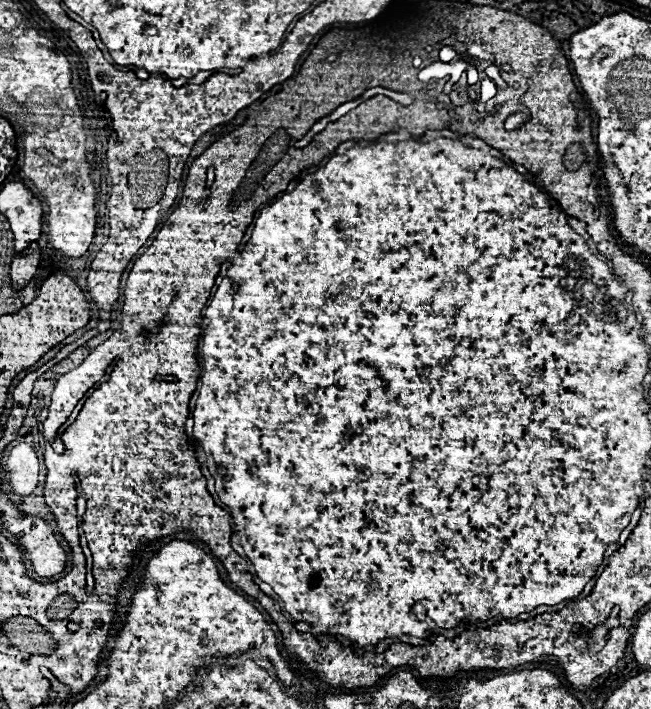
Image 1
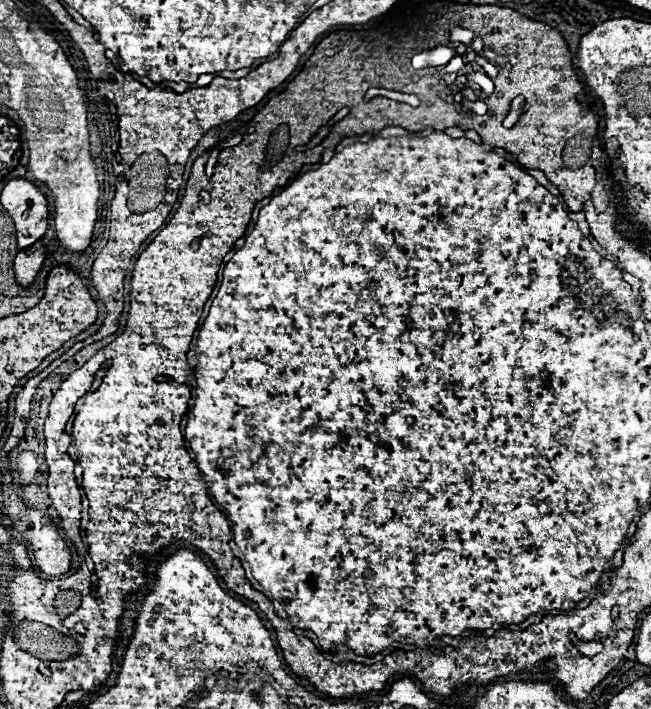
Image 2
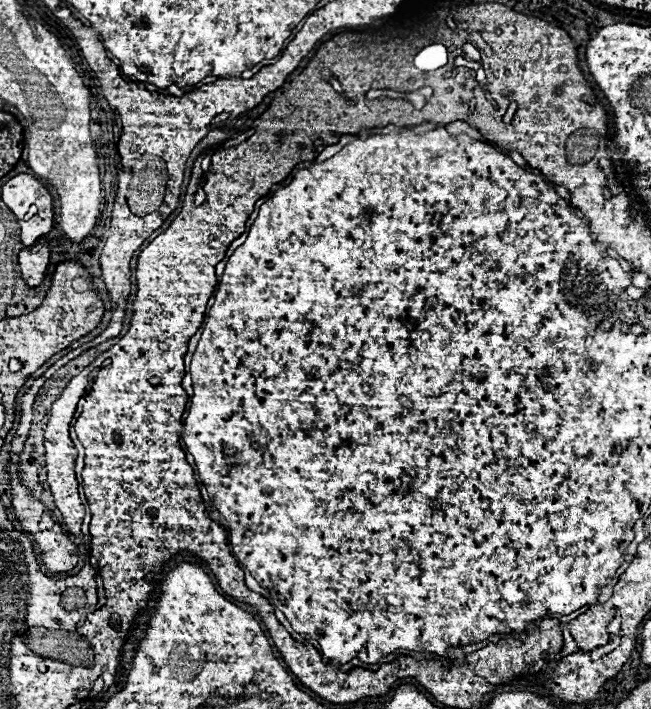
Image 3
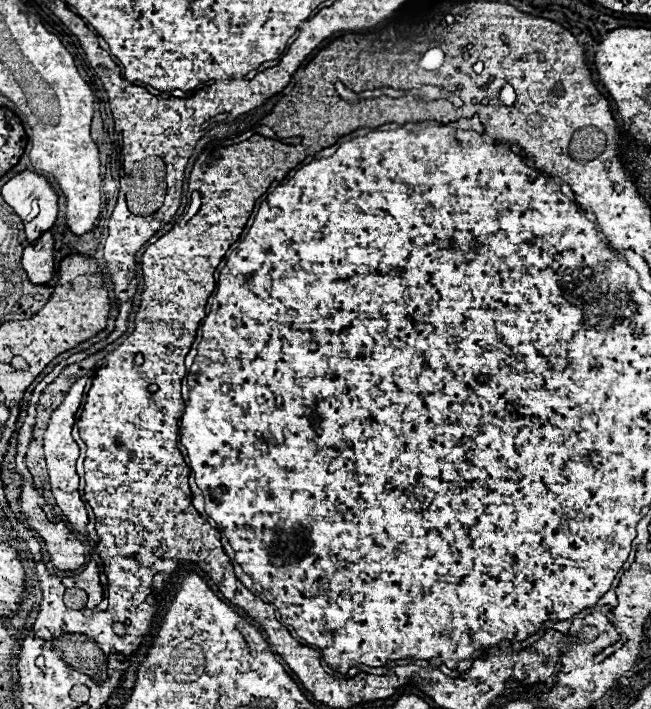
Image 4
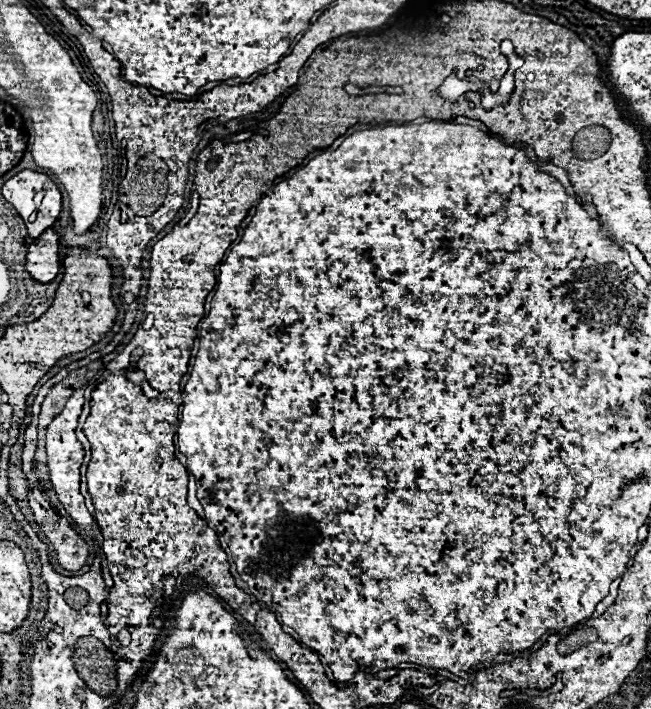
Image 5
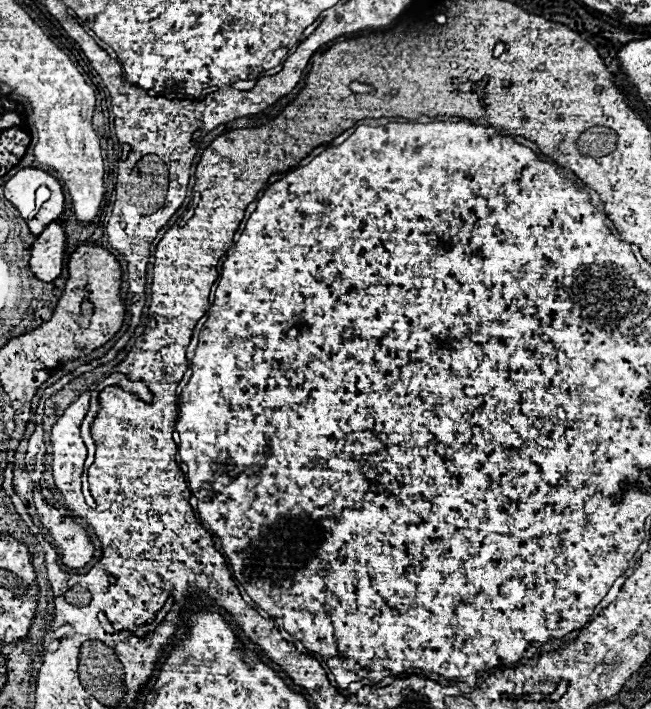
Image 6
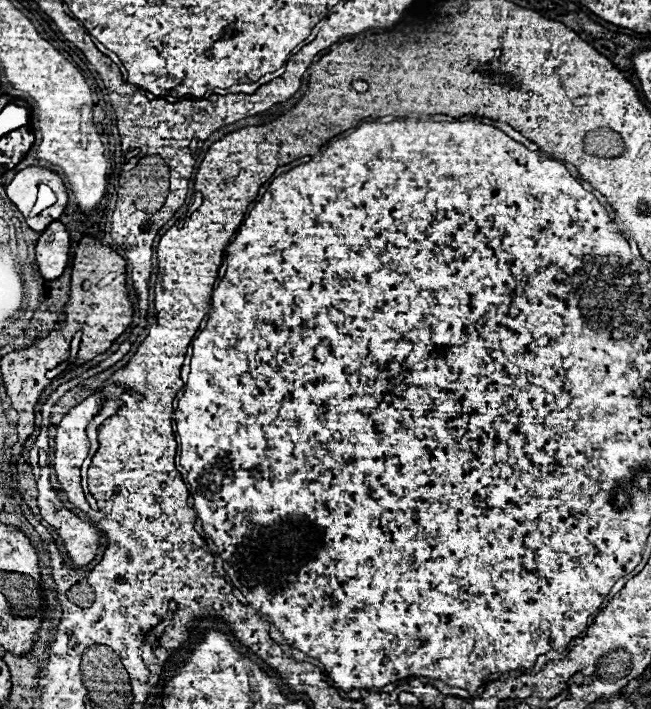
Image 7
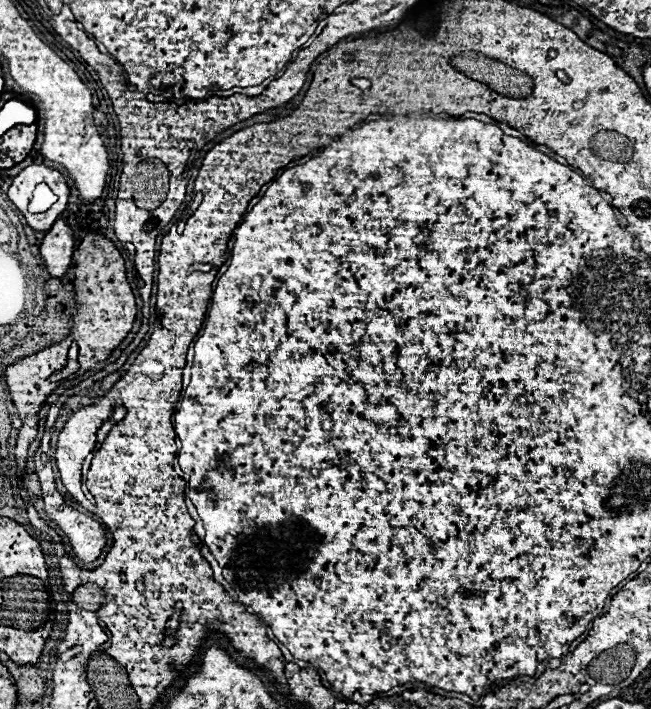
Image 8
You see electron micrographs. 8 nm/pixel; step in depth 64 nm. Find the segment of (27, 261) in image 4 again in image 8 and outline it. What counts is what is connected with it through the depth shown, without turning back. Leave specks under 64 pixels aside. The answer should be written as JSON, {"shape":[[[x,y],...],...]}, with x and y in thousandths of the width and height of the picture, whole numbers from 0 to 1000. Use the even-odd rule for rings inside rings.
{"shape":[[[86,310],[61,344],[61,364],[68,367],[68,375],[80,392],[92,392],[95,386],[101,386],[111,367],[111,355],[114,355],[111,324],[104,322],[101,313]]]}

